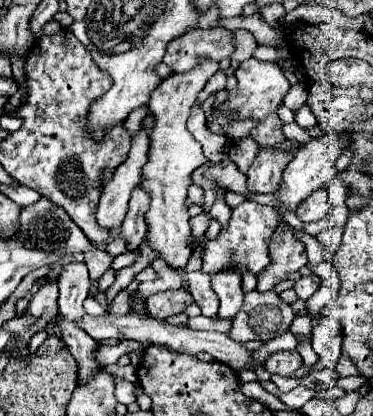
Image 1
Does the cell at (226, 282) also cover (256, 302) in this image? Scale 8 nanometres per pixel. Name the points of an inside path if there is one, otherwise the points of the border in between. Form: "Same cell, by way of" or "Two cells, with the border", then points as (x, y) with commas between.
Two cells, with the border (232, 320), (233, 317), (235, 317), (235, 315), (239, 312), (239, 309), (242, 307), (244, 295)

